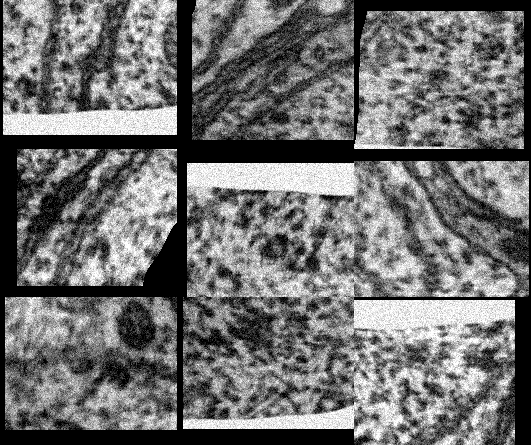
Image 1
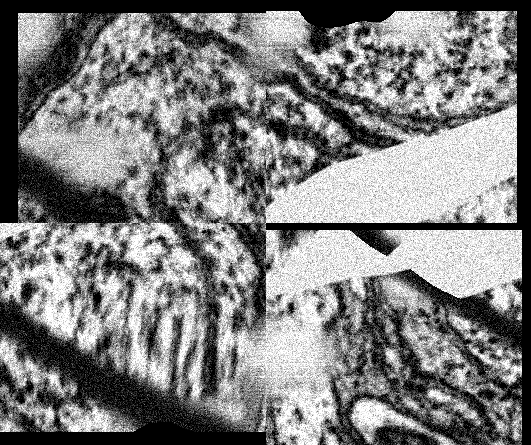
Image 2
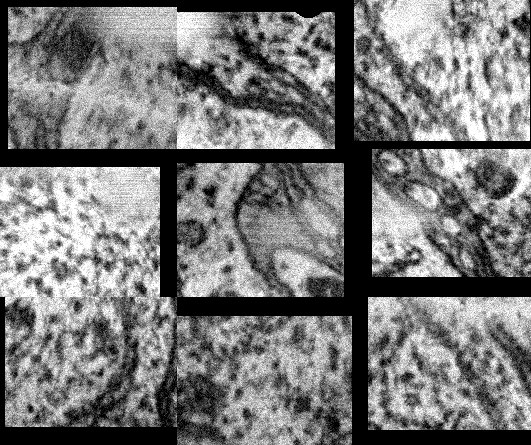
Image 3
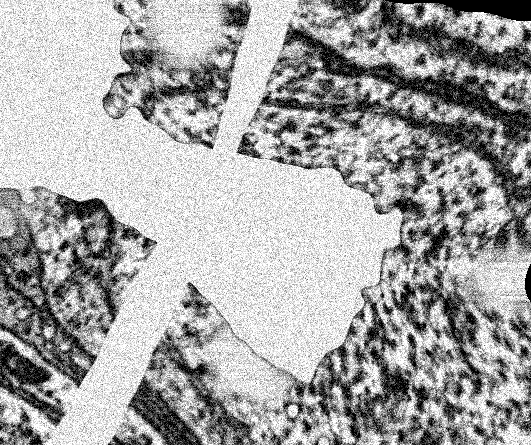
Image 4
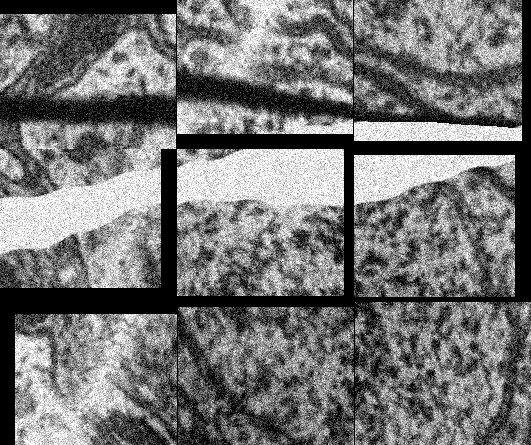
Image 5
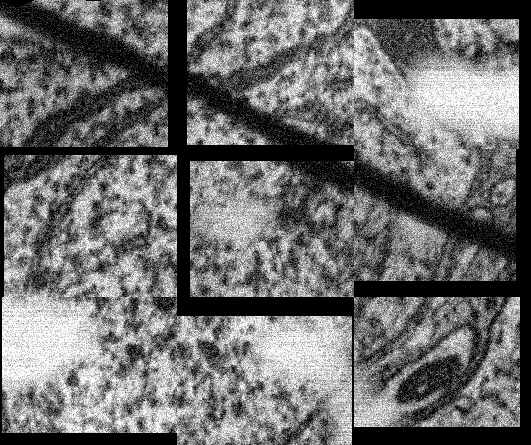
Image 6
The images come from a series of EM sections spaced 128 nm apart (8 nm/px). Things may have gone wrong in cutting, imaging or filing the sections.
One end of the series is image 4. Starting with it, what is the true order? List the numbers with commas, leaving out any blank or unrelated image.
4, 1, 6, 5, 2, 3

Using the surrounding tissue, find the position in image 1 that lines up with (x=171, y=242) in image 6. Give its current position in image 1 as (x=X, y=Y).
(x=373, y=338)

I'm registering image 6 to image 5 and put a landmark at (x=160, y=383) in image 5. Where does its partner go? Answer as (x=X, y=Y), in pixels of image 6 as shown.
(x=387, y=343)

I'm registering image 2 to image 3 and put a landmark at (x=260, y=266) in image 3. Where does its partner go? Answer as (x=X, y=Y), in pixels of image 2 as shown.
(x=354, y=421)

